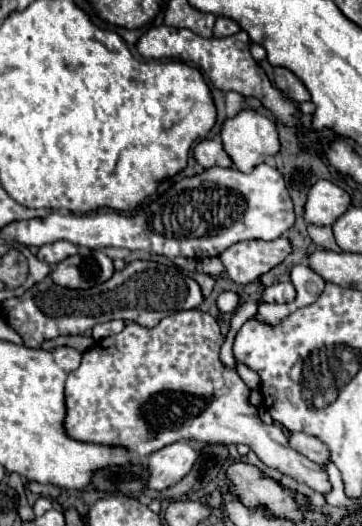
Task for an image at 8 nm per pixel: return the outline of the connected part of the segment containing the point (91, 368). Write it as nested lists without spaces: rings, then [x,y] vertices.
[[[197,308],[175,312],[153,328],[145,328],[137,322],[127,322],[127,326],[119,334],[103,338],[93,348],[83,352],[81,366],[69,374],[65,386],[67,436],[87,444],[121,446],[139,456],[151,456],[153,452],[177,440],[191,440],[199,444],[247,444],[265,466],[307,484],[319,494],[331,492],[331,482],[325,468],[291,448],[289,438],[281,426],[267,426],[261,422],[257,408],[247,400],[247,384],[233,368],[221,362],[221,344],[223,336],[219,332],[217,320]]]

